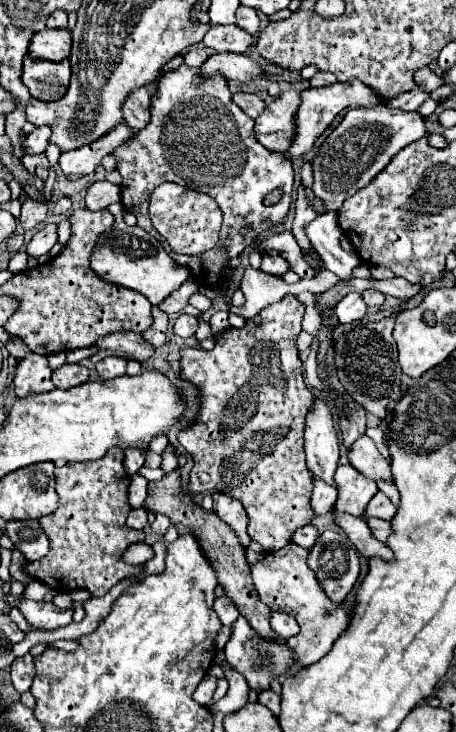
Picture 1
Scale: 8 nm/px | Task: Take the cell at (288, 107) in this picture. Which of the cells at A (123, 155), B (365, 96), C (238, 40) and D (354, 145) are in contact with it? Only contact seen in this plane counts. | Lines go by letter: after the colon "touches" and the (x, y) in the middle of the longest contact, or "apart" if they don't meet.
A: touches (263, 144)
B: touches (293, 123)
C: apart
D: apart

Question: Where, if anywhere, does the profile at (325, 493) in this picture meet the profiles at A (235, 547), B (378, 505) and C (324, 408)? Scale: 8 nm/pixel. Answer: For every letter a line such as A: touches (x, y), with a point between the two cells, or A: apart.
A: apart
B: apart
C: touches (324, 481)

